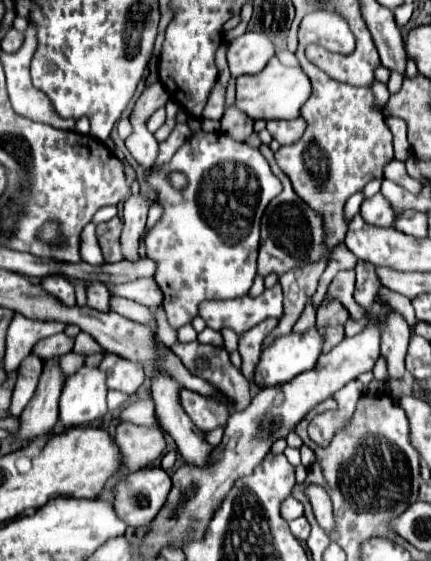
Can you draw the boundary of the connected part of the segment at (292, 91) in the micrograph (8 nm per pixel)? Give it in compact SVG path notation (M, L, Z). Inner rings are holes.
M271 58L263 72L253 76L239 76L237 80L237 100L235 106L245 112L249 118L257 120L275 120L275 118L297 118L301 106L311 94L311 82L301 68L283 66L277 58Z

